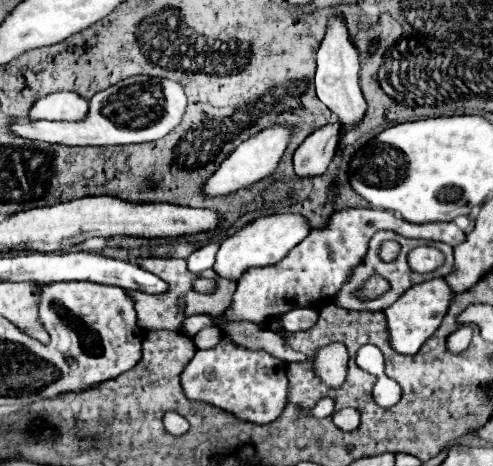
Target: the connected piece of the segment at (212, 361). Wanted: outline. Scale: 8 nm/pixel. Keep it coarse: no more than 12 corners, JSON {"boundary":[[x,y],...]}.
{"boundary":[[222,340],[180,374],[188,400],[266,424],[286,364]]}

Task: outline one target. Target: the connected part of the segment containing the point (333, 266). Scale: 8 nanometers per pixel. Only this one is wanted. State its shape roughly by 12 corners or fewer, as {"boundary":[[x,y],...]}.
{"boundary":[[336,210],[284,260],[246,270],[226,316],[262,324],[324,306],[378,230],[438,240],[454,222]]}

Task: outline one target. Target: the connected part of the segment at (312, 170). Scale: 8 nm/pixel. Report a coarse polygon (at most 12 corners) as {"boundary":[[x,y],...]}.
{"boundary":[[338,122],[314,130],[294,152],[298,176],[324,174],[338,152]]}

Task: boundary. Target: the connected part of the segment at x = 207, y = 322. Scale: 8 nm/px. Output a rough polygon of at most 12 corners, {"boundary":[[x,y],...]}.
{"boundary":[[190,316],[184,322],[188,336],[212,326],[208,316]]}

